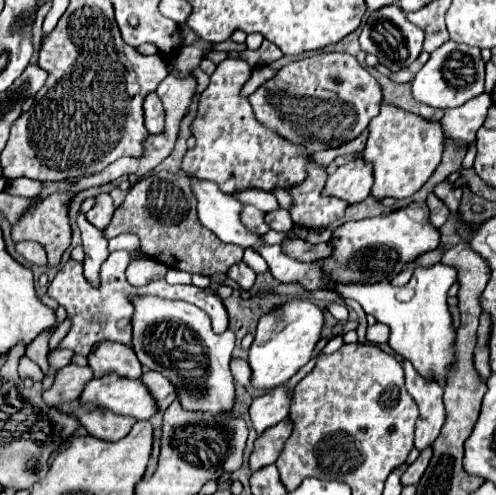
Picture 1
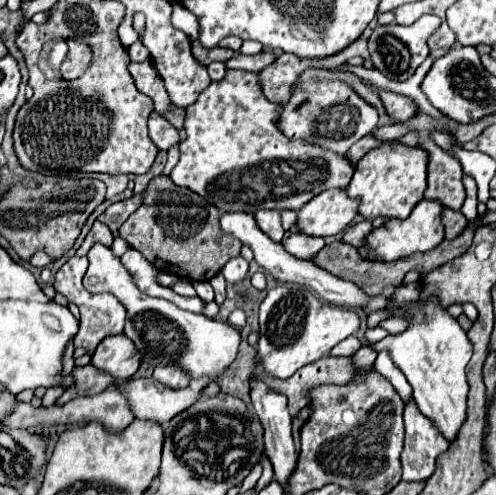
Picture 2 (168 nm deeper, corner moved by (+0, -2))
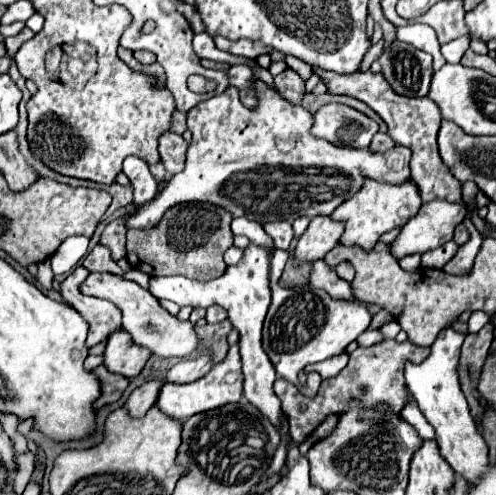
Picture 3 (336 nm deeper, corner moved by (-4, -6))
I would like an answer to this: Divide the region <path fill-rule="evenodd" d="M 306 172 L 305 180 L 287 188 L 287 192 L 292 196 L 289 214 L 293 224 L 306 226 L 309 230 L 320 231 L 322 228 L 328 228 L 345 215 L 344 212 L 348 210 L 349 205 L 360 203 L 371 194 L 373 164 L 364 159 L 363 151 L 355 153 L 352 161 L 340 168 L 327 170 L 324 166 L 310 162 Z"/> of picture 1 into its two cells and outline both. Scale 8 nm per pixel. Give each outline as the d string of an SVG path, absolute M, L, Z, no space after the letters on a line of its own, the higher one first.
M359 151L352 161L330 170L323 193L340 197L353 205L371 194L372 185L373 164L364 159L363 151Z
M310 162L306 172L307 177L301 184L287 188L288 194L292 196L289 214L293 224L320 231L340 220L348 210L349 202L323 193L330 170Z

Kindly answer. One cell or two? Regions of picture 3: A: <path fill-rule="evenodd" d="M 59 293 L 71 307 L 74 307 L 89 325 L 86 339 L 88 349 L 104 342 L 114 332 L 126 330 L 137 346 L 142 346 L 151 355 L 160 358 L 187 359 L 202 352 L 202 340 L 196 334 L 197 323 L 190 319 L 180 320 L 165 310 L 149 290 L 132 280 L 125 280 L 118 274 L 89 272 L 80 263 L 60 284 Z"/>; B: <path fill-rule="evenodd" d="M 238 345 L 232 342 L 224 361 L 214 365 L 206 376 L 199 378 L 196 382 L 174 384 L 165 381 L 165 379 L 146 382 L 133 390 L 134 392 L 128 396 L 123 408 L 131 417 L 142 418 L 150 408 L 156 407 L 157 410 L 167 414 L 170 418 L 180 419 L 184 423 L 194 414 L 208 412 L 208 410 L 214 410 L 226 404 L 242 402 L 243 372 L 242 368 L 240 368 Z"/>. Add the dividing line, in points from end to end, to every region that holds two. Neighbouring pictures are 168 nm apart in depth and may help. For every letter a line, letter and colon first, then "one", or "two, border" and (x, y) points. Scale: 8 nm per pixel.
A: two, border (90, 272), (79, 289), (87, 295), (111, 301), (122, 315), (123, 328)
B: two, border (165, 381), (156, 394), (155, 406)

